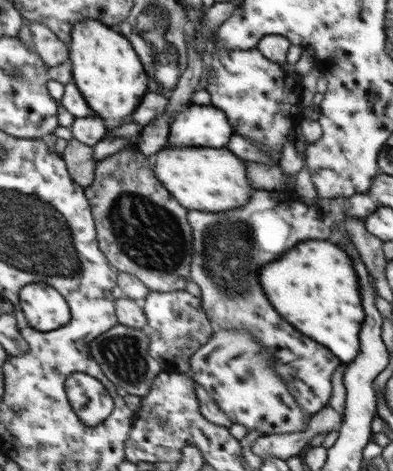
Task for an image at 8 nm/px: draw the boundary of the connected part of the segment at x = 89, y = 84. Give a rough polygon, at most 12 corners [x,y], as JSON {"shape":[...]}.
{"shape":[[80,20],[73,82],[99,118],[127,118],[147,92],[129,39]]}

